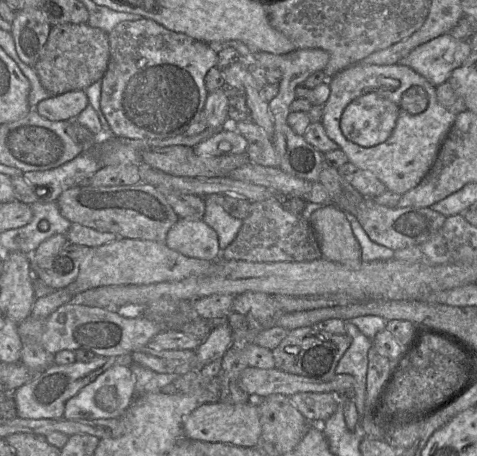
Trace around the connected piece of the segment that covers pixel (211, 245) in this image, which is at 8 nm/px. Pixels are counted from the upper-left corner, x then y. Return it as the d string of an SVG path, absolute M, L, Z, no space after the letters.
M179 220L167 233L165 244L186 257L216 261L219 259L217 233L204 220Z

